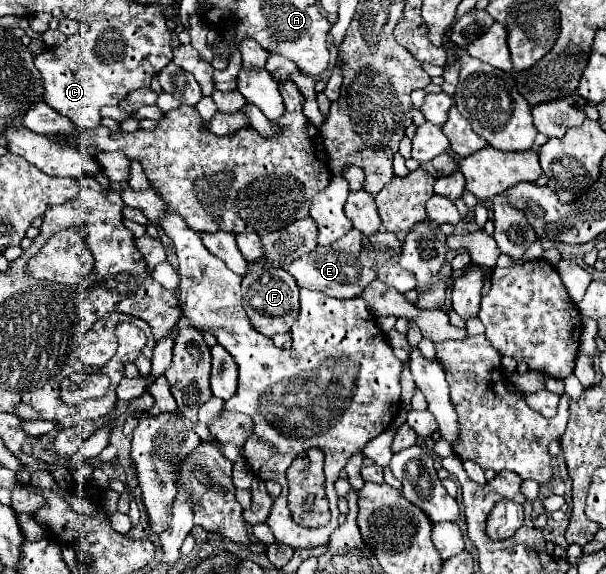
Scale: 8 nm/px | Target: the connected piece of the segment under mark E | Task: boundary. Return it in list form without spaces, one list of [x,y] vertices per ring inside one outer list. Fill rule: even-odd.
[[[350,230],[344,238],[336,240],[332,246],[316,246],[312,252],[284,264],[282,268],[294,276],[300,288],[318,290],[334,298],[356,298],[368,284],[376,280],[376,272],[360,266],[360,260],[358,260],[360,248],[362,248],[362,232]]]

